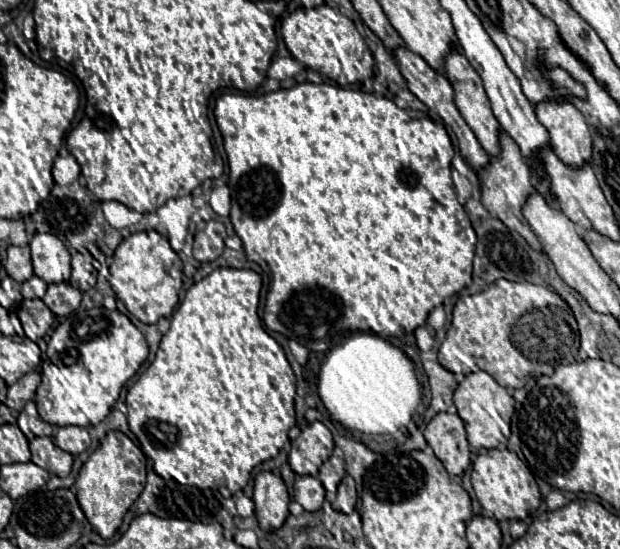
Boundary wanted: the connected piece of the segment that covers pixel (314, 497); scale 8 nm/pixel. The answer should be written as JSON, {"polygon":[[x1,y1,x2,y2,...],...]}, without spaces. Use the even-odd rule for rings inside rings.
{"polygon":[[297,477,293,487,293,499,305,509,305,511,319,511,325,501,325,487,317,477]]}

